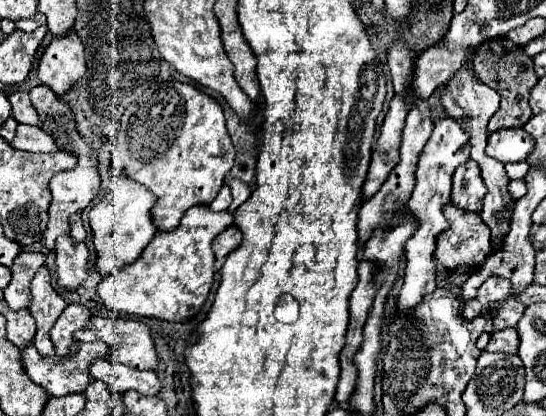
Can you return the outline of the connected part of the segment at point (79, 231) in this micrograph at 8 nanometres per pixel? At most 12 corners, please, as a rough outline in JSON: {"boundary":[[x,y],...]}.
{"boundary":[[79,213],[71,215],[71,237],[77,243],[87,239]]}

